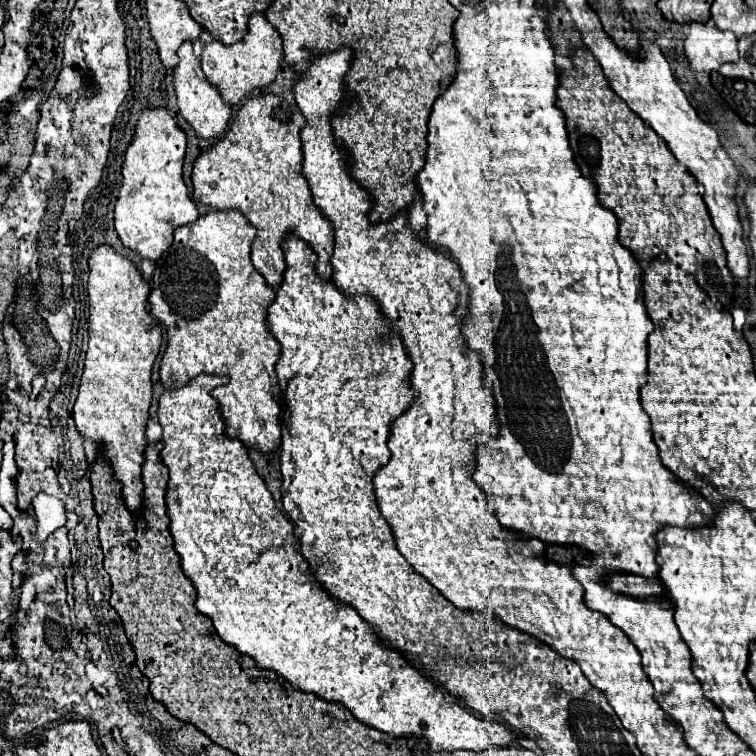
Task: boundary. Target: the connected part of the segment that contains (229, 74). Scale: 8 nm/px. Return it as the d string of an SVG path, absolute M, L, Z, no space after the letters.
M255 12L253 18L249 18L247 34L239 44L225 46L219 40L205 44L201 54L201 68L207 80L221 92L223 100L227 104L237 104L255 90L261 90L275 80L275 72L279 70L281 58L283 58L283 46L279 32L267 22L263 12Z

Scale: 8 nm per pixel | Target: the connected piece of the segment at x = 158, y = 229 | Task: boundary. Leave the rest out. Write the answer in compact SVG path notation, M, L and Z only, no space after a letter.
M149 106L137 120L135 134L127 146L123 160L123 184L115 202L115 228L121 242L135 250L141 258L157 262L173 242L173 230L191 224L199 212L189 198L183 182L185 132L169 116L167 108Z

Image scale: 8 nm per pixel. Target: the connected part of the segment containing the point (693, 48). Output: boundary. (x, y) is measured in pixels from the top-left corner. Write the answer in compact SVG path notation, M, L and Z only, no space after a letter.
M713 22L691 24L683 50L695 72L717 72L721 64L733 62L739 56L735 34L715 28Z

